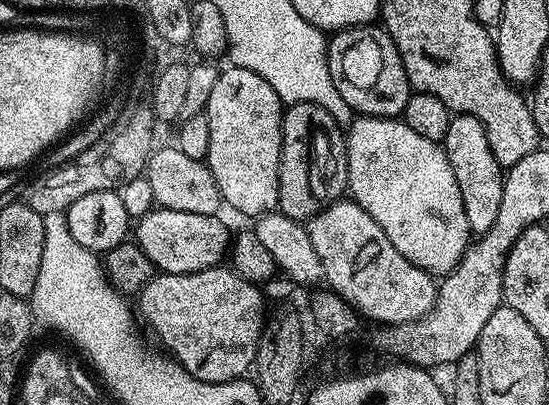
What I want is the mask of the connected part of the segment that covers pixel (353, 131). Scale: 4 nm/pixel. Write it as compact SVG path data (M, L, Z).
M359 115L347 127L348 192L390 239L391 245L411 264L434 275L449 273L461 261L471 234L463 199L455 173L444 148L436 141L423 138L407 127L404 120Z

